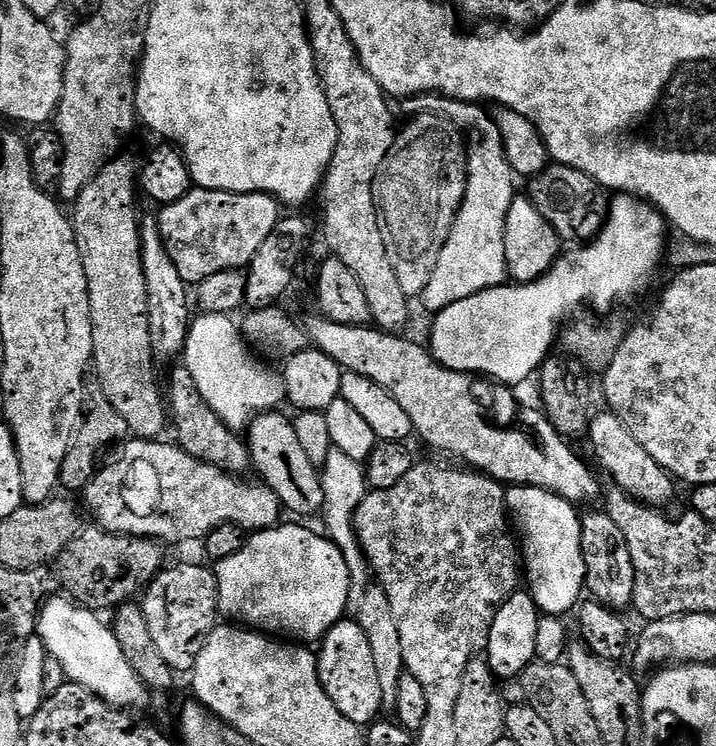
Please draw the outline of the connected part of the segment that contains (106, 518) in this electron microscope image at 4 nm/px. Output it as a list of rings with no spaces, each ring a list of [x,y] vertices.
[[[129,439],[123,445],[116,461],[105,463],[100,473],[82,489],[83,507],[93,516],[95,523],[106,532],[117,532],[123,536],[146,536],[159,538],[165,545],[180,544],[183,540],[203,541],[205,536],[223,524],[236,524],[245,530],[275,528],[281,523],[282,505],[278,494],[262,482],[247,484],[244,478],[210,466],[190,454],[186,454],[175,443],[164,444],[160,440]]]

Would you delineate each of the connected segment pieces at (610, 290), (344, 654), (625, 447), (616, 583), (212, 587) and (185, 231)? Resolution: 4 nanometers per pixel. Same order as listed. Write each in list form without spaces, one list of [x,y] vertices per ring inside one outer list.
[[[631,194],[617,195],[609,203],[608,218],[595,240],[573,247],[576,248],[573,252],[565,251],[545,276],[539,276],[529,284],[505,282],[437,311],[436,321],[432,324],[432,357],[444,368],[479,374],[505,386],[513,386],[522,379],[531,381],[553,351],[552,343],[557,343],[562,325],[577,311],[575,308],[579,304],[588,303],[590,307],[597,308],[592,310],[604,314],[602,312],[610,311],[619,300],[638,295],[651,282],[660,258],[664,228],[664,217],[648,201]]]
[[[355,619],[340,620],[324,635],[324,639],[318,644],[316,665],[330,702],[334,702],[334,706],[338,706],[338,710],[342,710],[342,714],[346,714],[350,722],[367,726],[381,715],[384,708],[382,685],[378,683],[370,641]]]
[[[604,410],[601,416],[593,415],[586,433],[587,439],[592,439],[592,452],[596,460],[608,471],[611,483],[621,488],[624,495],[653,506],[668,506],[676,496],[677,481],[642,447],[642,442],[630,434],[623,422],[610,410]]]
[[[585,511],[580,518],[586,592],[607,608],[628,610],[632,608],[634,598],[634,564],[630,562],[630,546],[626,546],[626,538],[622,538],[622,530],[618,530],[614,518],[610,518],[607,511],[599,511]]]
[[[176,564],[173,568],[168,566],[157,572],[151,577],[147,588],[143,593],[142,607],[154,646],[158,646],[159,653],[166,658],[173,673],[191,673],[198,654],[202,654],[202,646],[206,646],[208,636],[218,627],[216,616],[220,595],[215,571],[200,564]]]
[[[193,187],[178,202],[163,205],[158,223],[166,254],[190,286],[222,270],[244,270],[282,219],[282,205],[266,192],[219,192]]]

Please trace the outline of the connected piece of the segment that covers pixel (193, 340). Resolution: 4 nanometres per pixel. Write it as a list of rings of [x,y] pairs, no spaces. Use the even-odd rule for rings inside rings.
[[[197,315],[188,328],[182,364],[190,370],[198,394],[227,428],[247,429],[261,412],[279,409],[280,403],[285,403],[283,375],[253,355],[232,316]]]

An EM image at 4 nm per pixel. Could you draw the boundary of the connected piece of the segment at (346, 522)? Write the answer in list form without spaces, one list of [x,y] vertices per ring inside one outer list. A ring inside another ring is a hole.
[[[332,448],[330,454],[326,454],[326,462],[320,468],[320,481],[322,482],[322,494],[324,495],[324,528],[328,539],[333,540],[346,558],[346,570],[350,574],[350,590],[348,591],[349,617],[356,617],[359,607],[362,606],[363,596],[366,595],[370,583],[370,569],[368,559],[360,549],[360,540],[356,537],[356,511],[358,506],[368,495],[370,489],[368,479],[364,476],[364,464],[359,460],[342,454],[342,450]]]

